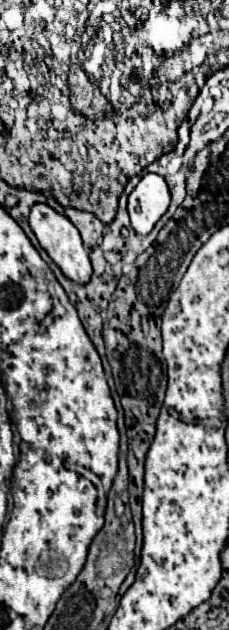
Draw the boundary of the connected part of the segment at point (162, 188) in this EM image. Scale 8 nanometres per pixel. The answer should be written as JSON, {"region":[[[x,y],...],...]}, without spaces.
{"region":[[[145,174],[129,194],[129,218],[137,234],[149,234],[155,222],[167,212],[171,194],[167,182],[159,174]]]}

